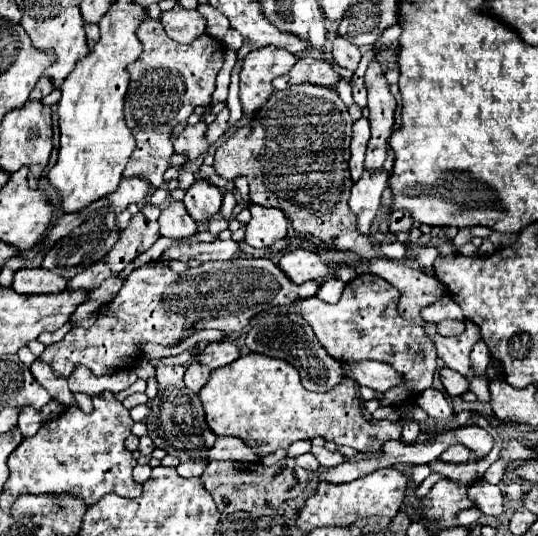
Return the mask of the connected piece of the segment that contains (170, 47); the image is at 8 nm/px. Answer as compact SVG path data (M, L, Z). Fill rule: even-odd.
M150 17L146 21L142 21L142 25L138 27L138 39L144 45L144 53L140 55L140 59L136 63L128 65L130 87L128 87L126 101L124 101L124 117L126 117L126 123L132 129L132 135L136 139L136 149L134 149L130 161L124 169L124 177L142 177L152 185L152 189L156 189L156 187L162 187L162 183L164 183L162 175L170 167L170 157L174 155L174 149L170 143L172 129L178 123L186 121L192 115L194 107L198 107L198 105L206 107L212 101L216 73L224 65L224 45L210 35L200 35L190 45L176 43L166 35L162 23L150 19Z

